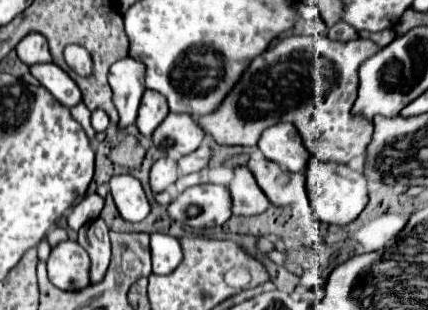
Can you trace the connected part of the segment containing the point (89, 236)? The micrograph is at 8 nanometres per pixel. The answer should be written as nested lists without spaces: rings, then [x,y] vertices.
[[[101,218],[81,226],[77,232],[77,242],[87,250],[91,258],[91,284],[101,282],[107,272],[109,258],[111,258],[111,242],[109,242],[109,228]]]

